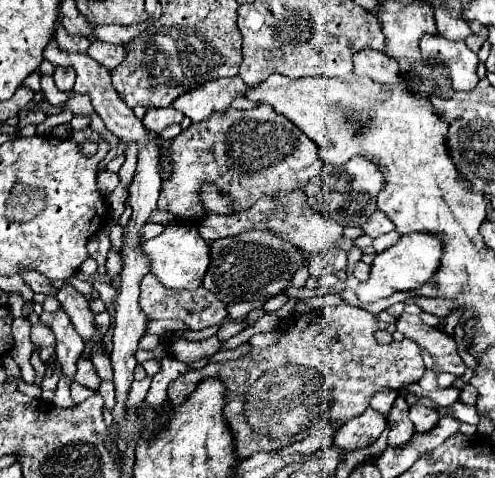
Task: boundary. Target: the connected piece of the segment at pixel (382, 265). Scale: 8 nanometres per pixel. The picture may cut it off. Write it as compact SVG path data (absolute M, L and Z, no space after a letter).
M407 233L393 247L375 255L369 281L363 281L355 293L363 303L373 303L399 291L415 291L435 275L437 265L441 263L441 255L443 255L443 239L439 235Z

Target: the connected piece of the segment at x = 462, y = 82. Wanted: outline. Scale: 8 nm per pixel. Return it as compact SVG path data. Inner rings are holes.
M425 35L425 39L421 39L421 55L425 55L427 63L441 63L449 71L455 91L473 89L479 81L475 75L477 53L465 43L455 43L441 35Z

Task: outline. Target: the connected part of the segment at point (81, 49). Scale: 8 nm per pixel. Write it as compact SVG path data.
M61 25L57 27L57 33L55 33L55 41L57 45L61 47L61 51L69 51L69 53L87 53L89 49L89 39L85 37L75 37L75 35L69 35Z

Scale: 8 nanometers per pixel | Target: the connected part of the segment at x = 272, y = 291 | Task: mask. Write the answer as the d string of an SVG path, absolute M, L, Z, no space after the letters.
M267 229L243 231L235 237L211 241L211 265L205 273L205 289L213 291L223 303L255 301L273 297L289 287L295 271L305 265L301 249Z

